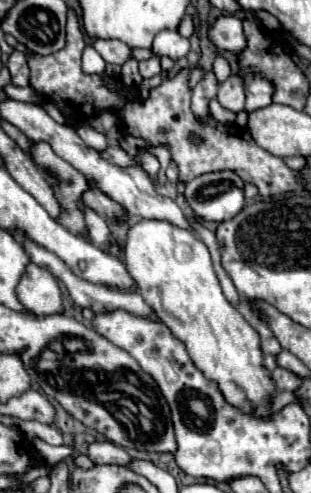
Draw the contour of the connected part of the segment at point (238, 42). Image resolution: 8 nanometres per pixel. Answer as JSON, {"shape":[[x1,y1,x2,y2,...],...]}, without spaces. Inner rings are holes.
{"shape":[[220,16,210,28,210,38,218,46,218,50,226,50,232,54,240,54,240,50,244,50,246,46,242,20,236,16]]}

